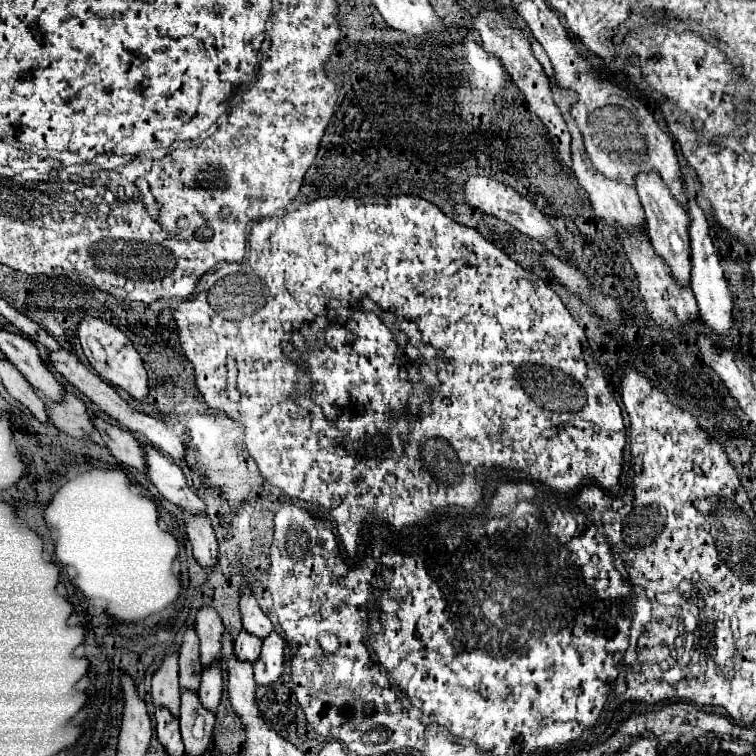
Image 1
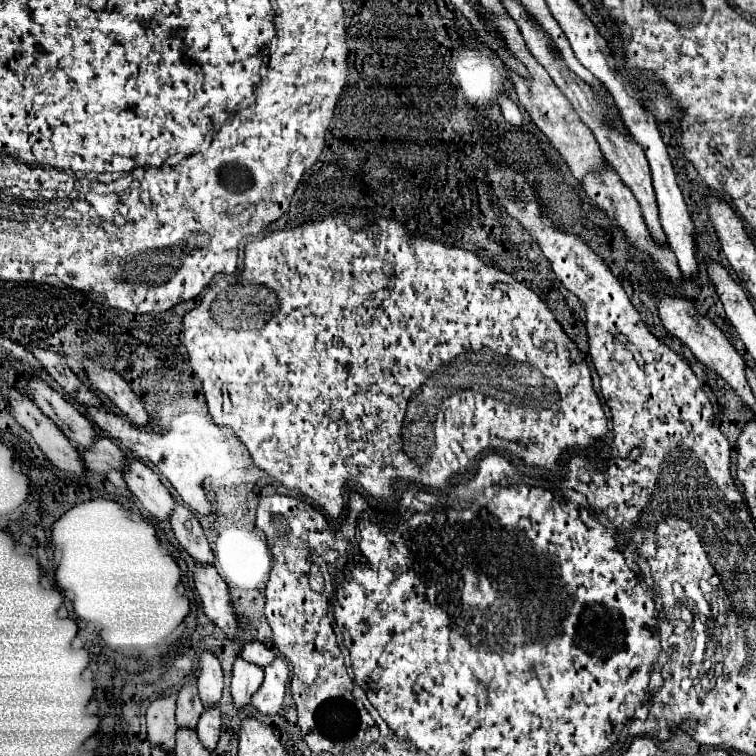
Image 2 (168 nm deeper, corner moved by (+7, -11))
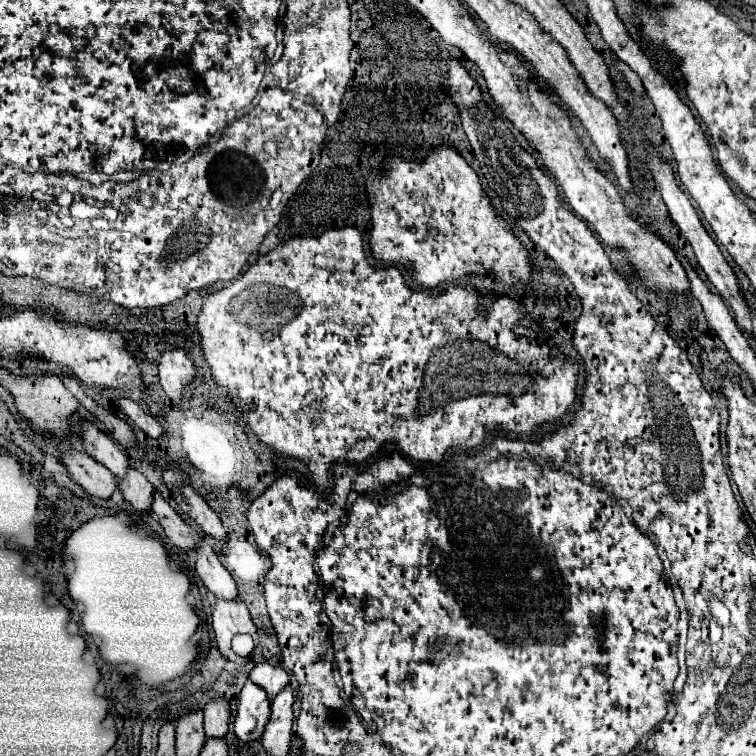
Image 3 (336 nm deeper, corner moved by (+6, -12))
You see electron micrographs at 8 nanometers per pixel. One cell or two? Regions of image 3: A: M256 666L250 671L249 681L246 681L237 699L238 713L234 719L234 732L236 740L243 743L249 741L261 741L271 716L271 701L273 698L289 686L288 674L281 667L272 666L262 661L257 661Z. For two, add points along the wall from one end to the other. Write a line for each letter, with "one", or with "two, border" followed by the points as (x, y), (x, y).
A: two, border (249, 681), (255, 683), (270, 701)

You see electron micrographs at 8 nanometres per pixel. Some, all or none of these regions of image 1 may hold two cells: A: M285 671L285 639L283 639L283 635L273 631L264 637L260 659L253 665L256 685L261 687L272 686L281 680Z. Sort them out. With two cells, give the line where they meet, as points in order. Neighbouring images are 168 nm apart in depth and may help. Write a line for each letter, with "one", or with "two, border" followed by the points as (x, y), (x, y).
A: one

